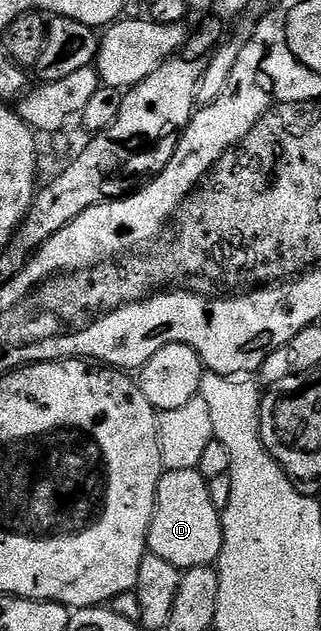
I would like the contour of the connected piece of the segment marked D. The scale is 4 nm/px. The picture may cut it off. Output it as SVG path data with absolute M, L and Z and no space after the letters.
M170 469L165 472L158 483L156 492L156 510L148 532L148 553L158 559L166 559L178 570L193 569L194 567L215 566L220 559L223 543L223 523L221 510L214 507L210 499L208 481L195 469Z

